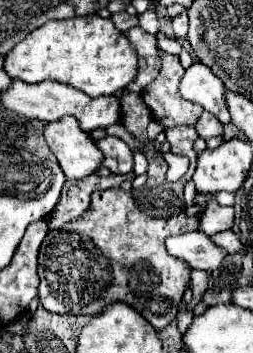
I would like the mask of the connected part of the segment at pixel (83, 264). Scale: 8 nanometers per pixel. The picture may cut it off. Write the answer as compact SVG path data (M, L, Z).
M127 92L121 100L121 122L125 130L129 130L135 138L145 144L143 154L149 158L149 178L141 190L123 192L121 188L109 188L103 192L95 192L91 200L91 208L79 216L77 220L69 222L65 230L51 230L41 244L39 250L39 302L53 314L83 314L83 316L97 316L105 310L111 302L125 302L135 308L145 320L149 320L157 330L165 328L171 320L175 320L179 312L179 304L183 292L189 284L189 266L173 258L165 250L165 238L171 234L183 234L197 230L199 214L187 216L185 200L183 200L183 186L187 176L177 182L167 182L165 168L167 162L157 156L153 142L147 138L147 124L153 120L151 112L145 108L143 98Z

